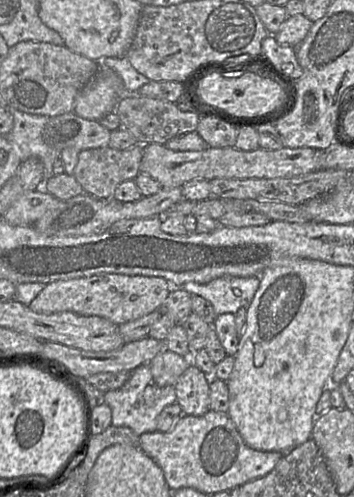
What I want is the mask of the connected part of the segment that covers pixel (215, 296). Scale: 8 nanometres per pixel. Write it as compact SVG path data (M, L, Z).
M223 276L206 284L185 283L181 288L191 295L209 301L217 316L224 313L236 314L241 307L248 309L259 287L259 276Z

